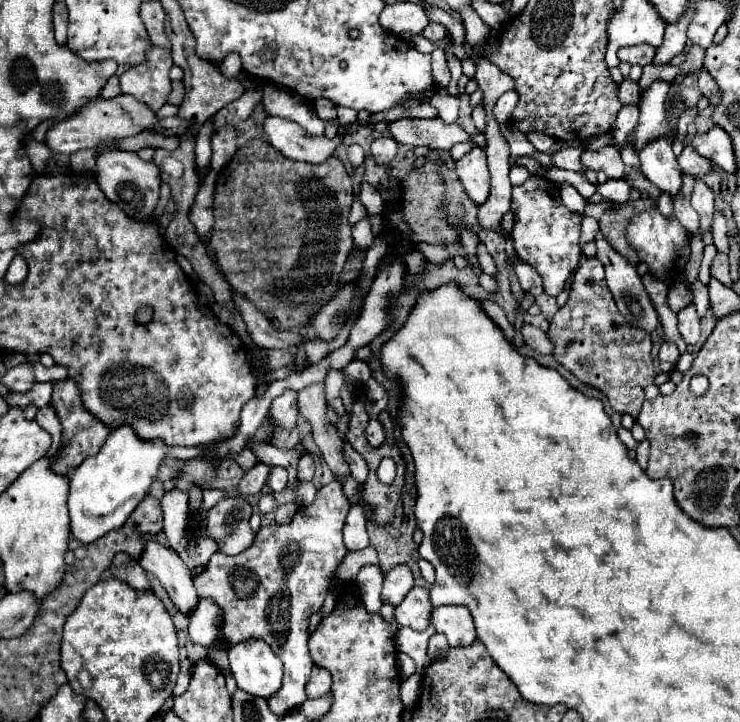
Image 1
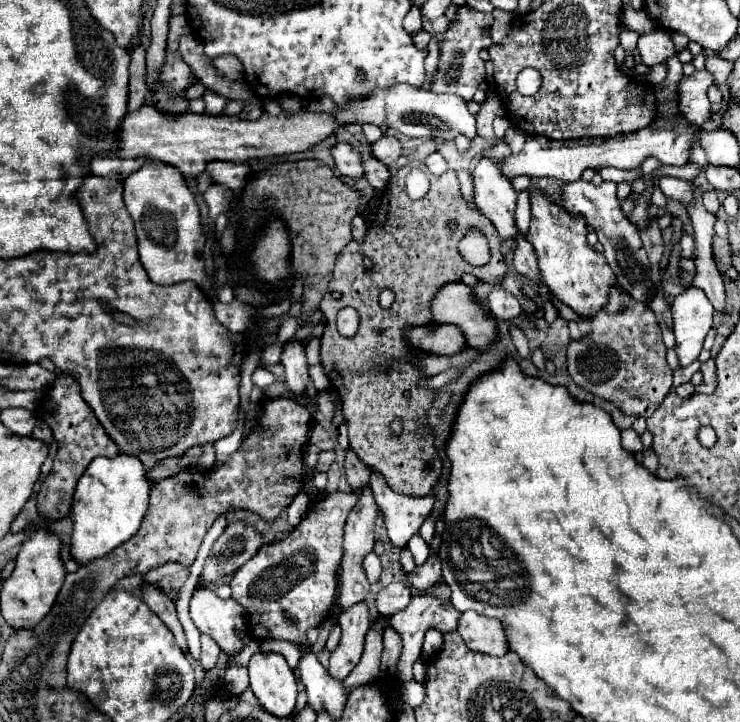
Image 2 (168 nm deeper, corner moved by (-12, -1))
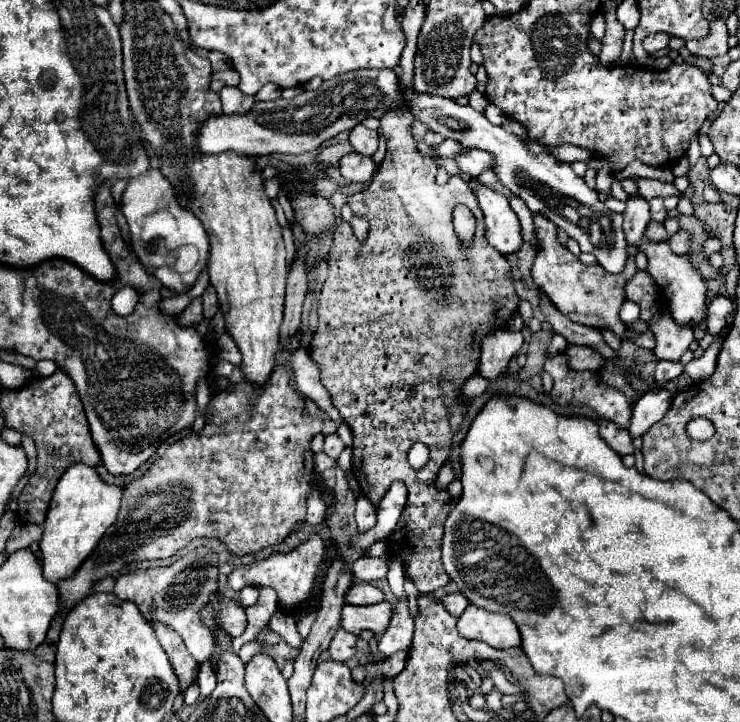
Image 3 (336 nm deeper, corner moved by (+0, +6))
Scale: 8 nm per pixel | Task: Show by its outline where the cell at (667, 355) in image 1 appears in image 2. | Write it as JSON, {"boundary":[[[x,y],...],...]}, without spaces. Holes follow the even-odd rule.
{"boundary":[[[686,288],[678,294],[670,306],[672,332],[676,336],[676,354],[680,366],[692,364],[704,344],[708,330],[712,328],[712,304],[700,288]]]}

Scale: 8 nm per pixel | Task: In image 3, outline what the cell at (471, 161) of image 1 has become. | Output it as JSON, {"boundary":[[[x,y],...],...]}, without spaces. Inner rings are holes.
{"boundary":[[[472,177],[470,183],[476,183],[474,195],[484,213],[488,243],[500,253],[514,253],[522,245],[522,237],[518,219],[510,209],[508,199],[502,193],[496,193],[494,189],[482,185],[476,177]]]}

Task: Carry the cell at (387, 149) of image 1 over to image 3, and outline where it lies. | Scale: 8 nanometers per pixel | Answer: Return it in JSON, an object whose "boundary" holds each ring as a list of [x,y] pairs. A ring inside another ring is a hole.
{"boundary":[[[356,125],[350,133],[350,143],[354,151],[358,151],[360,155],[372,157],[374,151],[378,149],[378,131],[366,129],[364,125]]]}

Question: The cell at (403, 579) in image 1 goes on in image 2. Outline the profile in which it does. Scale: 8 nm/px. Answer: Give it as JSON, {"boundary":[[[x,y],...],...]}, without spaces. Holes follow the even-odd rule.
{"boundary":[[[388,584],[376,596],[376,608],[380,616],[392,616],[410,602],[410,590],[404,584]]]}

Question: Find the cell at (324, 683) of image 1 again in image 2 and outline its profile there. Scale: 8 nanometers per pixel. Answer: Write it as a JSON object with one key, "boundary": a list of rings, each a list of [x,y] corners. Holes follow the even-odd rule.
{"boundary":[[[360,602],[360,606],[340,612],[338,622],[342,626],[342,638],[336,650],[330,654],[328,672],[334,678],[344,680],[352,672],[352,668],[360,662],[362,652],[364,652],[364,636],[370,628],[366,604]]]}

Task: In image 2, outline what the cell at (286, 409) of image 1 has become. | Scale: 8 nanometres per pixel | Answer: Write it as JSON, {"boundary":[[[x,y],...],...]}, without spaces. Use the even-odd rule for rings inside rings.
{"boundary":[[[292,338],[286,342],[282,358],[280,358],[284,370],[286,370],[286,384],[296,392],[302,394],[308,384],[308,362],[304,354],[304,346],[300,340]]]}

